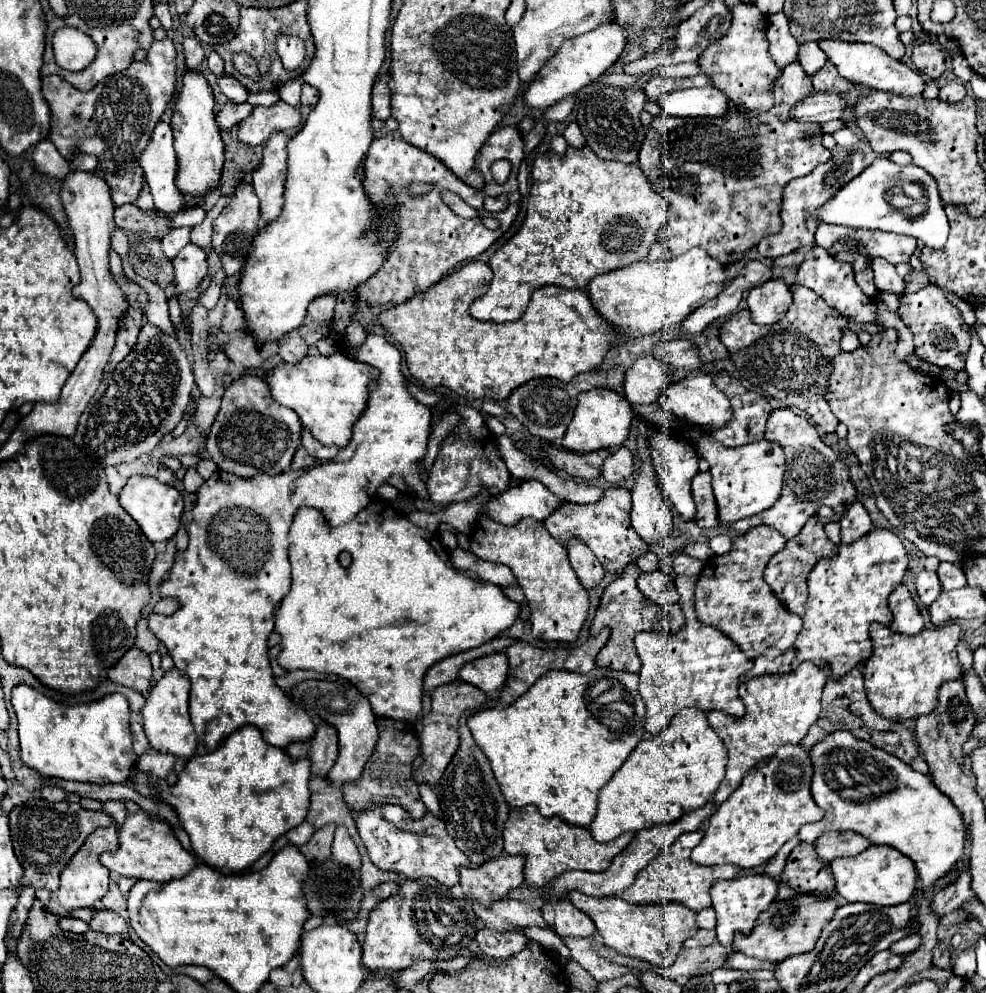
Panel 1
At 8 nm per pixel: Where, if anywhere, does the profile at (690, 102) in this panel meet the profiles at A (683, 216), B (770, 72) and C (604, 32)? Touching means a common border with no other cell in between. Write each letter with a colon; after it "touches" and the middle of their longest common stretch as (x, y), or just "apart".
A: touches (697, 116)
B: touches (722, 92)
C: apart

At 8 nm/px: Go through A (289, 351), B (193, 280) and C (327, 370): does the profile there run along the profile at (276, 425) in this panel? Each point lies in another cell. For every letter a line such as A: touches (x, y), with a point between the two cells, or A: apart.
A: apart
B: apart
C: touches (281, 403)

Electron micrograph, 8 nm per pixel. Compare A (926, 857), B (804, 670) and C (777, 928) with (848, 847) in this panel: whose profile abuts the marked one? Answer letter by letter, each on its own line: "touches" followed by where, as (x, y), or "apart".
A: touches (845, 830)
B: apart
C: apart

